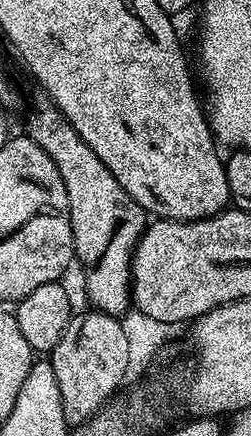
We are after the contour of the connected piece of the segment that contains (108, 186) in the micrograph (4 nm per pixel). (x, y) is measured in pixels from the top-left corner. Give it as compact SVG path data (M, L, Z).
M35 92L31 96L24 134L52 156L52 164L56 164L56 172L60 172L60 180L64 180L74 237L74 257L77 265L82 265L89 305L103 314L122 316L126 306L128 310L132 302L130 263L142 231L148 225L146 211L132 200L132 196L128 196L128 192L124 192L124 188L120 188L104 160L100 160L100 156L80 140L76 128L72 128L64 112L60 112L46 94Z

